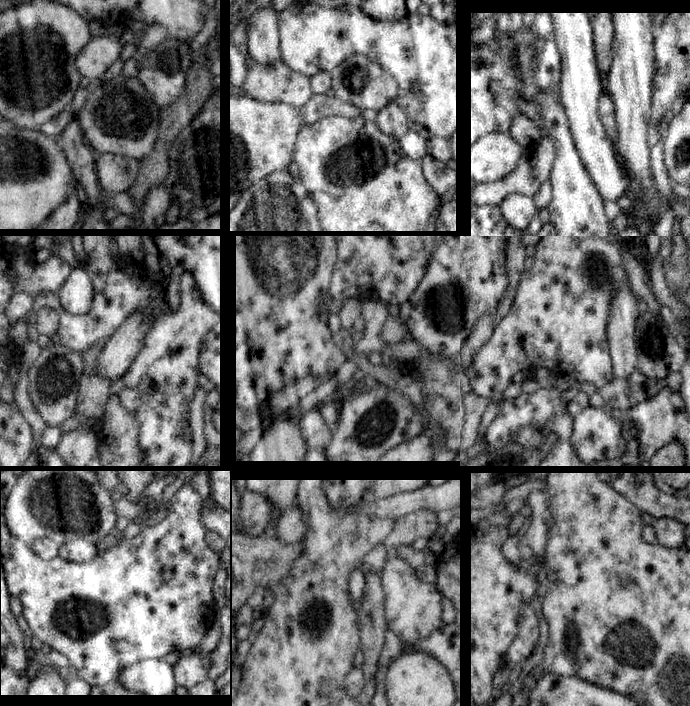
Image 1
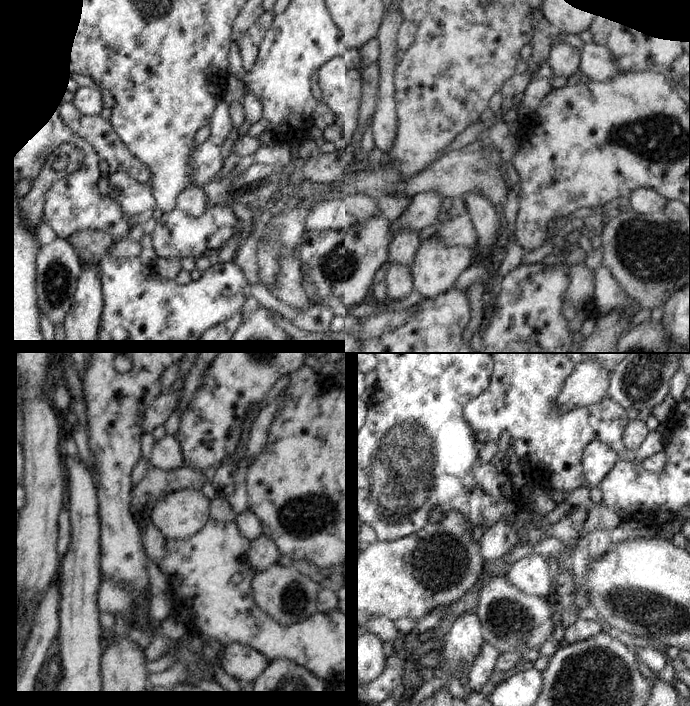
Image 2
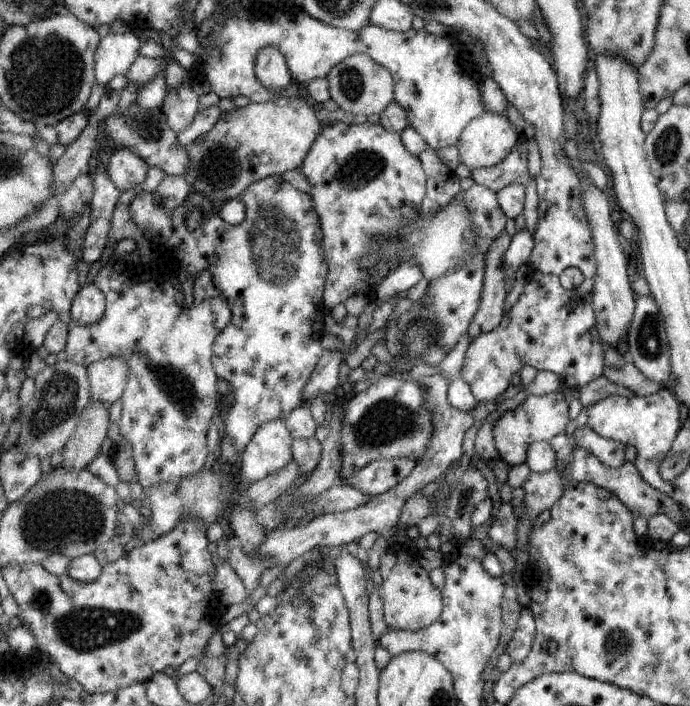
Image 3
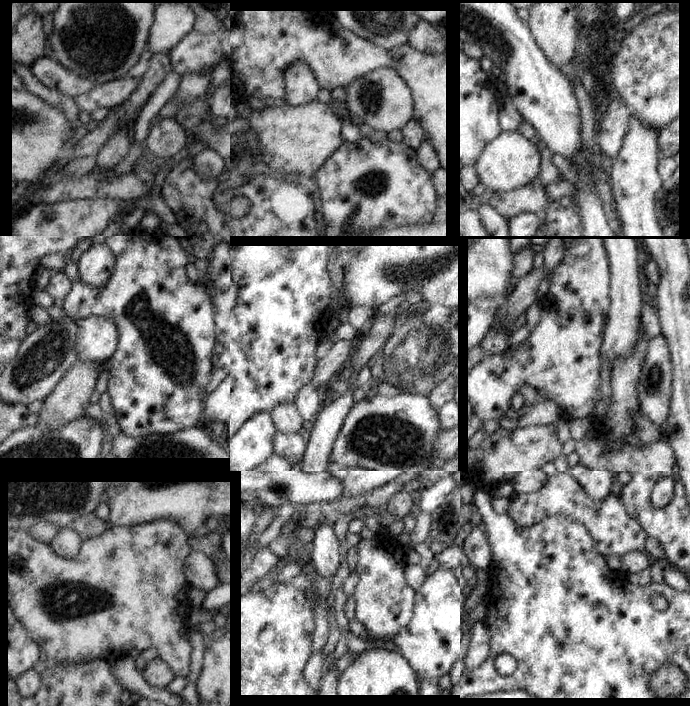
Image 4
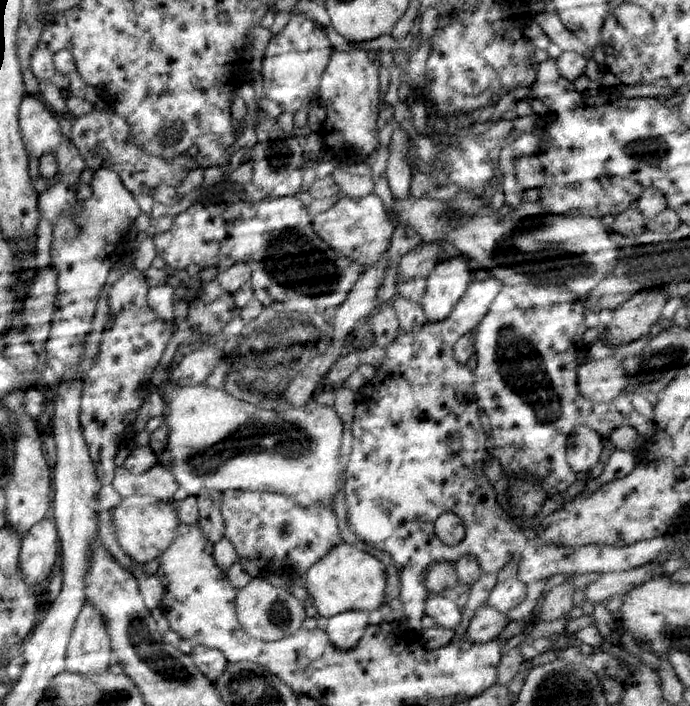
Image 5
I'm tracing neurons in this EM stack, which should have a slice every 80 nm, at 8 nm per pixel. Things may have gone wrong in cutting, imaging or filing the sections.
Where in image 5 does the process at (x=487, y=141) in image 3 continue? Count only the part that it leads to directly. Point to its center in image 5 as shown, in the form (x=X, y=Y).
(x=144, y=525)

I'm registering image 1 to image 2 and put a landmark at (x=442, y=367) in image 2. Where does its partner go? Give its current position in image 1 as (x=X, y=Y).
(x=265, y=348)

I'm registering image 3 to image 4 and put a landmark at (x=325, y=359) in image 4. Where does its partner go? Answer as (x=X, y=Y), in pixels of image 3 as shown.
(x=327, y=352)

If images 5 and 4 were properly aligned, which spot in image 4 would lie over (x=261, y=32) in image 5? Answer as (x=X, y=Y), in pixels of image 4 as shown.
(x=465, y=654)

